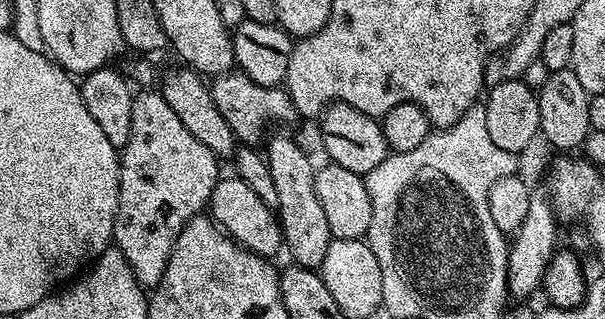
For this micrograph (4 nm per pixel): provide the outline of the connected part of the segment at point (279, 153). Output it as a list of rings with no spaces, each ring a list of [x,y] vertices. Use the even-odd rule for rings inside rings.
[[[274,137],[268,141],[265,142],[264,156],[272,171],[272,183],[278,192],[276,216],[282,227],[285,252],[290,252],[289,260],[293,264],[317,270],[324,263],[324,255],[328,255],[332,238],[324,207],[320,207],[320,198],[316,195],[316,165],[310,162],[309,155],[292,138]]]

